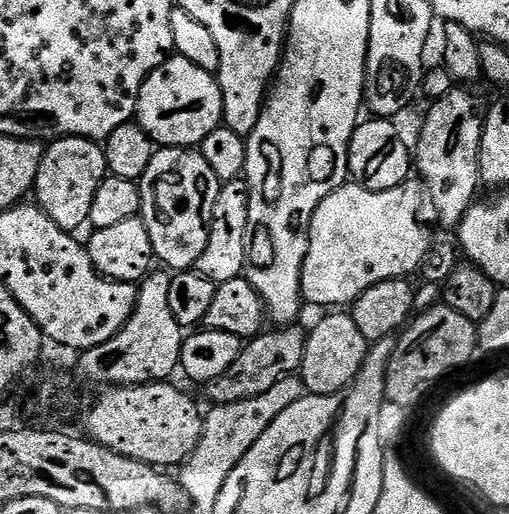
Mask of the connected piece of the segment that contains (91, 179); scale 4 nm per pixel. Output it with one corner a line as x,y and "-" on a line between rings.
62,137
53,140
43,150
40,158
40,166
34,186
35,204
46,216
54,219
54,223
58,223
60,229
77,231
76,229
85,228
88,225
90,207
94,203
94,194
107,176
109,176
108,161
104,158
103,148
97,142
87,141
85,137

